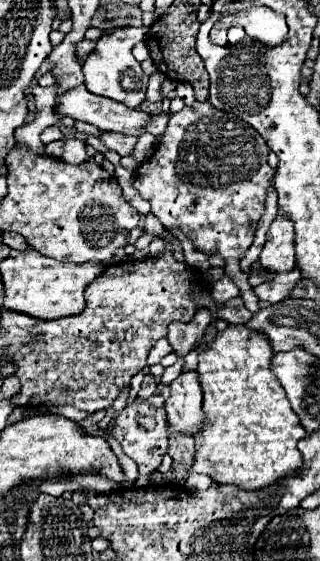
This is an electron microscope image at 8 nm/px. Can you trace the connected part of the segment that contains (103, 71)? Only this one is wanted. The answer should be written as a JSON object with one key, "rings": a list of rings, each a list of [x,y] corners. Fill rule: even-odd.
{"rings":[[[116,27],[112,31],[102,33],[102,37],[96,41],[94,51],[86,57],[82,71],[86,77],[86,87],[96,93],[110,97],[114,101],[120,101],[128,107],[138,107],[146,97],[146,85],[148,75],[144,75],[140,63],[132,55],[132,47],[144,39],[148,33],[148,27]]]}

